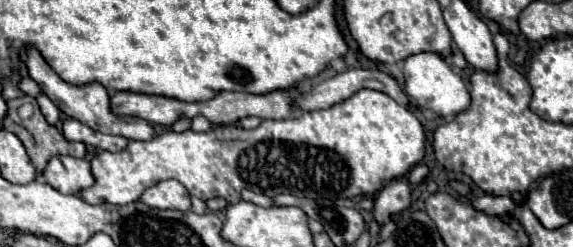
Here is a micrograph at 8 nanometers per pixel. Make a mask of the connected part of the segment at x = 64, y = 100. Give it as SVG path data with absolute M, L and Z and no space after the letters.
M26 46L24 48L24 62L28 68L28 74L32 80L38 82L38 86L42 88L42 92L70 118L76 118L80 122L84 122L86 126L92 126L94 130L100 130L102 134L120 134L124 138L130 140L148 140L154 136L154 128L152 124L140 120L140 118L132 118L132 116L114 116L110 112L110 98L108 92L102 84L92 82L92 84L84 84L84 86L74 86L64 82L42 58L42 54L34 48L34 46Z

